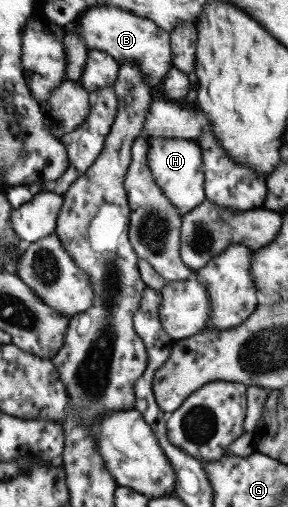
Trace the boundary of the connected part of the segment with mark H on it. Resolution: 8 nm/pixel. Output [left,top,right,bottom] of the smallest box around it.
[147,137,204,214]

